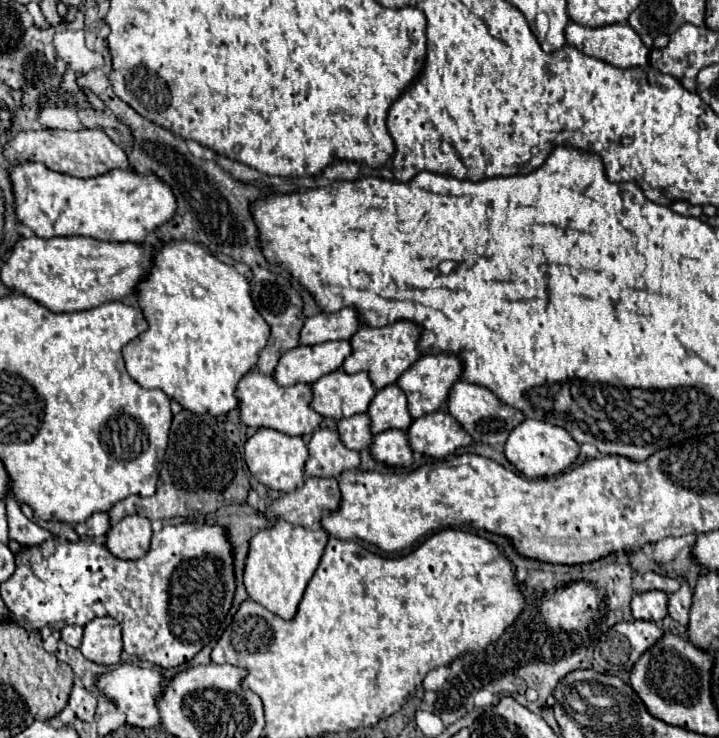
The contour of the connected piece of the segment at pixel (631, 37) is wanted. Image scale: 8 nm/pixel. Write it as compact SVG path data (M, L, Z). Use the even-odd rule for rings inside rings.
M569 22L565 28L565 38L567 38L567 44L579 48L583 54L609 62L617 68L635 68L635 66L645 66L649 62L649 50L645 48L641 38L629 24L609 24L601 28L585 28L575 22Z

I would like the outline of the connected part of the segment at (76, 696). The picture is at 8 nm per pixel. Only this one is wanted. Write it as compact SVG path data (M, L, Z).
M75 684L71 690L69 698L69 708L75 712L75 716L83 722L91 722L95 718L95 708L97 708L97 698L87 692L81 684Z

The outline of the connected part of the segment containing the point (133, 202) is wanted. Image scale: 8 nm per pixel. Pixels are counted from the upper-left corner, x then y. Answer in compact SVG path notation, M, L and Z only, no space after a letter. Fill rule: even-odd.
M25 162L17 164L9 172L11 190L15 198L15 216L17 220L35 232L39 238L53 238L53 236L91 236L95 240L107 242L143 242L149 232L157 226L171 220L175 214L175 196L171 188L157 180L155 176L139 176L135 170L111 170L97 178L75 178L67 174L59 174L49 170L45 164L39 162Z

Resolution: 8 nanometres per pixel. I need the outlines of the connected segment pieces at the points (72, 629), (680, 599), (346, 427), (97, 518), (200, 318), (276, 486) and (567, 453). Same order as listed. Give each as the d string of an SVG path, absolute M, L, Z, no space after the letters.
M65 626L61 630L61 640L67 642L73 648L81 646L81 638L83 638L83 628L81 626Z
M681 580L681 588L673 592L667 600L667 614L677 620L679 624L687 626L689 622L689 608L691 608L691 588L685 580Z
M355 414L351 418L337 420L337 432L343 444L347 444L347 448L351 450L367 450L373 440L365 414Z
M107 512L93 514L93 516L87 518L83 524L75 524L75 532L77 532L81 538L105 536L107 530L109 530L109 516L107 516Z
M157 240L151 266L135 286L135 306L143 312L149 328L123 346L129 376L143 388L161 388L169 398L195 414L227 414L237 406L235 386L255 366L259 352L269 340L269 324L259 316L249 296L249 282L231 266L207 254L187 240Z
M259 428L247 442L245 442L245 462L251 472L251 476L257 482L263 482L271 490L281 490L281 492L293 492L303 486L305 476L303 476L303 466L307 462L307 446L301 436L287 436L271 428Z
M523 420L519 426L511 430L511 436L505 442L503 450L505 458L527 478L543 478L555 476L563 472L579 454L579 444L569 436L567 430L559 426L551 426L543 420Z

